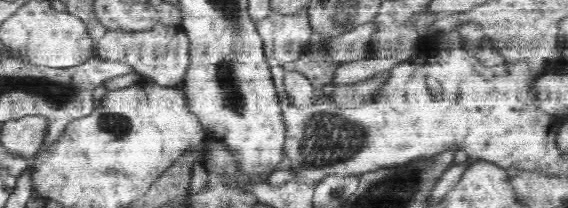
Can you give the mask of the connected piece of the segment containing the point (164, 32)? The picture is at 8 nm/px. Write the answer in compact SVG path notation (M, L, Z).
M159 23L146 31L107 29L96 44L96 57L130 63L143 78L151 77L156 83L163 86L179 85L188 69L188 38L177 26L166 26Z

